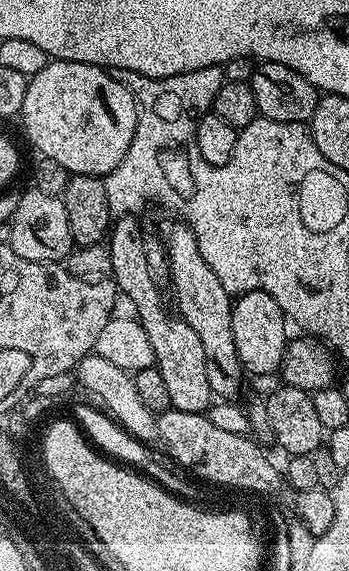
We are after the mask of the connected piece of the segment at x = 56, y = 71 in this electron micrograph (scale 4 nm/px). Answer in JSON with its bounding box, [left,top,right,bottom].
[19,59,136,177]

